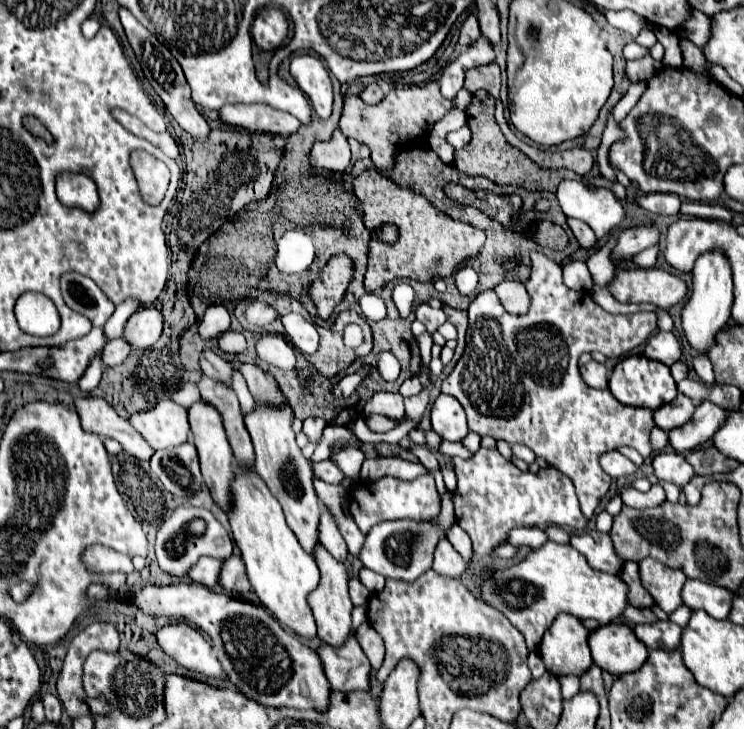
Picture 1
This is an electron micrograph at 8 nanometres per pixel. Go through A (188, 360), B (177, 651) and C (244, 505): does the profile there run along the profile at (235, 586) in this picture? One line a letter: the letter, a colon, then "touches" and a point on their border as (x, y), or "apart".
A: apart
B: apart
C: touches (246, 571)

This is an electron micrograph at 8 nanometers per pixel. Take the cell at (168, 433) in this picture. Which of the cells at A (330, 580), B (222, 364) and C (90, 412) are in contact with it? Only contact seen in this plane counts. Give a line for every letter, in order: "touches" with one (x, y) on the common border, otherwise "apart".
A: apart
B: apart
C: touches (140, 434)

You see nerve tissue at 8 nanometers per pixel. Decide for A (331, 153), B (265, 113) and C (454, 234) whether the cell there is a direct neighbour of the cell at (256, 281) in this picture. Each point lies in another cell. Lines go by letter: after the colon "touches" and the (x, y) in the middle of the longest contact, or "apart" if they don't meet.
A: touches (312, 165)
B: touches (294, 132)
C: touches (356, 197)

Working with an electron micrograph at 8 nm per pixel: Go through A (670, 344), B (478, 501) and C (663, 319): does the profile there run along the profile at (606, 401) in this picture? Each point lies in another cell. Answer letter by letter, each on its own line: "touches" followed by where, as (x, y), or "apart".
A: touches (651, 334)
B: touches (574, 488)
C: touches (656, 320)

